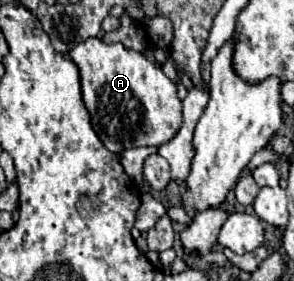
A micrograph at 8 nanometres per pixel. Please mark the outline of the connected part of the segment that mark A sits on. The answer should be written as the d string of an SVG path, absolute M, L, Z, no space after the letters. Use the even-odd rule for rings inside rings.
M100 38L86 40L70 50L72 62L80 70L80 88L86 110L90 112L90 122L102 144L114 152L122 154L124 150L138 148L138 146L164 146L168 140L176 136L182 126L182 102L176 94L176 84L162 72L162 68L140 52L126 50L122 44L102 44Z

